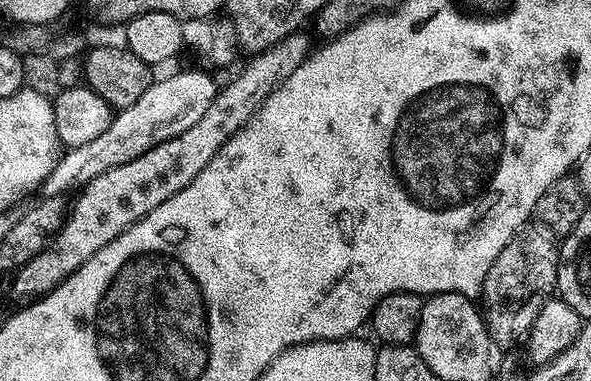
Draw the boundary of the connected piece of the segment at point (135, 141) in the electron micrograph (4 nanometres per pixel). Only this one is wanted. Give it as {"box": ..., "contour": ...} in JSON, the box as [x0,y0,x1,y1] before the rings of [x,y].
{"box":[40,70,220,198],"contour":[[[201,70],[178,71],[175,75],[164,76],[163,79],[155,78],[137,101],[115,114],[108,129],[104,129],[100,137],[85,145],[63,150],[52,173],[44,177],[40,188],[41,198],[69,196],[69,191],[77,192],[96,177],[100,177],[100,173],[108,173],[108,169],[116,169],[116,165],[136,161],[136,157],[148,153],[148,149],[172,137],[180,137],[184,129],[192,129],[192,125],[196,125],[196,121],[200,121],[200,117],[208,113],[208,105],[212,105],[220,90],[220,83],[210,76],[213,74],[209,70]]]}

